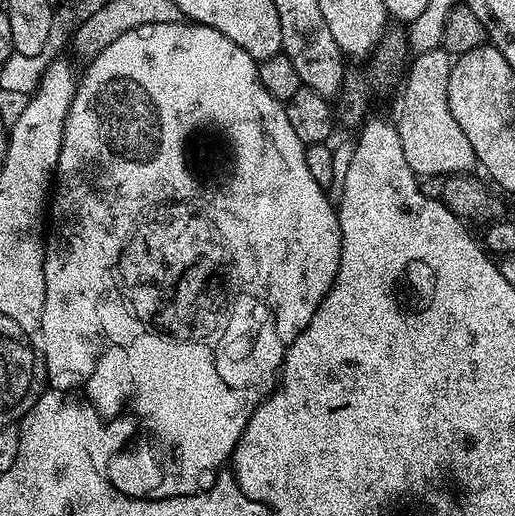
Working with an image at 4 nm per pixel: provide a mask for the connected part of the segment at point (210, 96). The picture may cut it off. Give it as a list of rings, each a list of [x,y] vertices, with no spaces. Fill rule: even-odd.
[[[181,19],[175,22],[137,26],[133,30],[129,30],[119,36],[119,39],[115,39],[109,47],[92,58],[88,65],[89,70],[86,71],[85,77],[83,73],[80,78],[77,93],[73,97],[69,114],[65,120],[63,143],[61,144],[59,159],[57,160],[55,184],[52,186],[51,200],[47,205],[47,221],[48,224],[50,221],[53,226],[50,229],[48,226],[47,236],[44,238],[45,302],[43,303],[43,319],[41,320],[41,346],[45,352],[45,371],[48,380],[55,382],[56,385],[78,385],[78,383],[89,380],[97,380],[99,385],[100,383],[103,385],[117,384],[118,386],[110,394],[104,393],[104,391],[98,392],[97,398],[100,403],[107,407],[106,413],[110,413],[112,408],[116,408],[120,404],[122,395],[139,400],[137,415],[145,415],[145,421],[149,421],[149,425],[153,425],[153,429],[157,429],[157,437],[161,437],[161,441],[165,441],[165,449],[169,449],[169,457],[165,457],[165,465],[137,465],[137,455],[134,455],[132,459],[127,459],[126,457],[115,459],[110,465],[113,472],[113,480],[126,493],[148,494],[153,500],[157,500],[159,498],[172,497],[173,495],[186,497],[191,494],[193,489],[202,489],[202,491],[206,492],[217,481],[218,473],[222,472],[224,468],[223,463],[225,462],[226,464],[232,458],[233,449],[239,443],[239,439],[251,419],[254,408],[260,405],[277,388],[279,370],[285,362],[285,353],[288,351],[289,345],[311,323],[319,303],[325,298],[327,291],[333,285],[337,268],[341,262],[341,228],[339,227],[337,210],[328,192],[319,183],[315,183],[315,179],[311,179],[311,171],[307,171],[307,159],[305,158],[306,145],[301,142],[299,135],[295,135],[295,130],[291,128],[291,123],[285,114],[284,104],[276,101],[267,91],[267,87],[263,87],[263,83],[259,79],[259,71],[257,70],[258,62],[254,61],[251,55],[247,55],[247,51],[243,51],[243,47],[231,43],[231,39],[227,39],[227,35],[223,35],[206,25],[186,23]],[[153,409],[158,409],[161,412],[161,417],[159,415],[154,416],[155,411]]]

